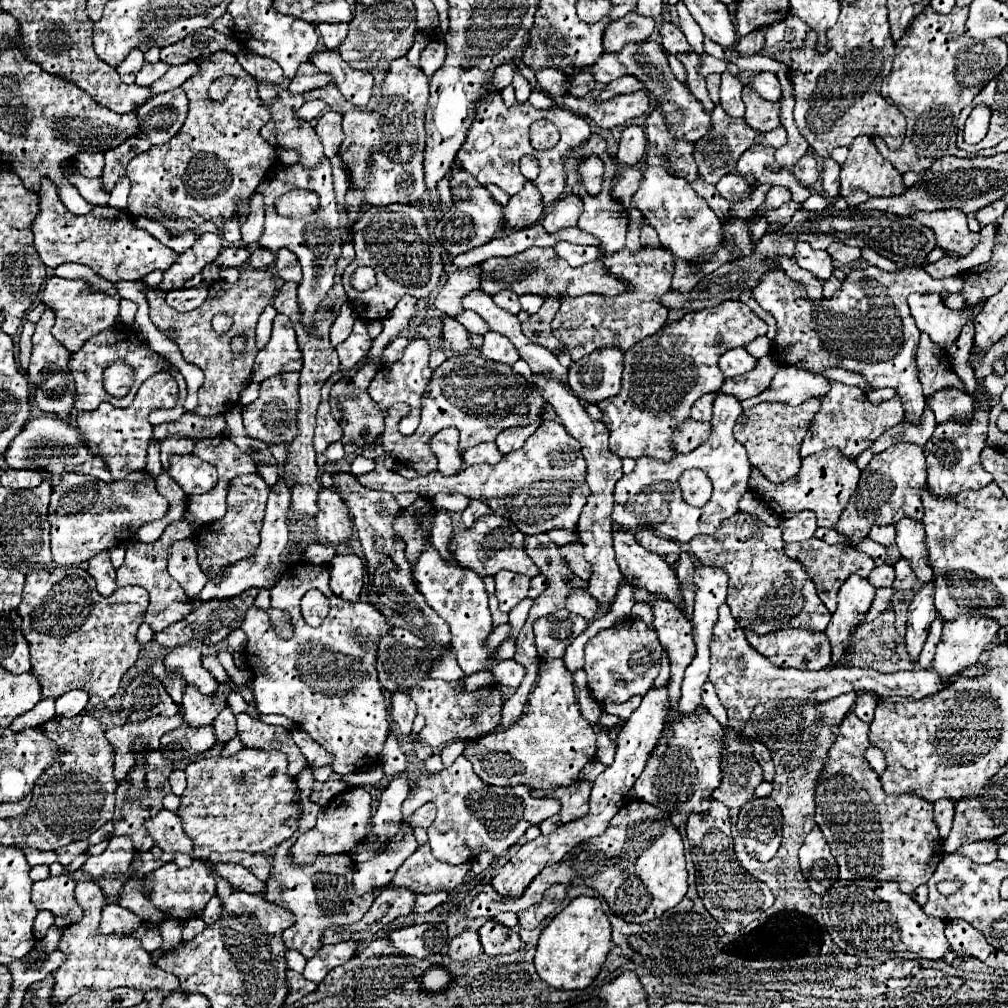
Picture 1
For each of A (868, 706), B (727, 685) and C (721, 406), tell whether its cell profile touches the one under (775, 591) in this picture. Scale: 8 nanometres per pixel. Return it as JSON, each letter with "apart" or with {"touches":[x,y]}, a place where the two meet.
{"A":"apart","B":{"touches":[733,616]},"C":{"touches":[714,531]}}

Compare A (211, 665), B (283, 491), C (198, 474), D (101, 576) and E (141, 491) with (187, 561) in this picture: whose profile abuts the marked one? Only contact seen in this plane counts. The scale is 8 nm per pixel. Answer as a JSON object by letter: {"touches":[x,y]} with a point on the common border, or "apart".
{"A":"apart","B":{"touches":[203,587]},"C":"apart","D":"apart","E":"apart"}

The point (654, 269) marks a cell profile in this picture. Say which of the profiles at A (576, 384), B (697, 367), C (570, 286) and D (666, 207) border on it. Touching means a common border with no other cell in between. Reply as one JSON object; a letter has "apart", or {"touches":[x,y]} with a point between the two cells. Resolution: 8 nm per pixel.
{"A":{"touches":[598,349]},"B":{"touches":[643,338]},"C":{"touches":[599,294]},"D":{"touches":[669,250]}}

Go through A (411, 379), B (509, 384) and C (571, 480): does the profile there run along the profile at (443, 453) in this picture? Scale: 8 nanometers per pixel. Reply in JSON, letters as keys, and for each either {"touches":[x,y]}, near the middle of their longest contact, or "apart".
{"A":"apart","B":{"touches":[458,437]},"C":{"touches":[449,475]}}

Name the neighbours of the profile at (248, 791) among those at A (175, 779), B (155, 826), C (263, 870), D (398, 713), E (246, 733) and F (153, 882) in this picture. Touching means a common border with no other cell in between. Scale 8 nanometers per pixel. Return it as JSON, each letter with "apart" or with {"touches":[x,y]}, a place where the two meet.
{"A":{"touches":[186,785]},"B":{"touches":[185,832]},"C":{"touches":[237,851]},"D":"apart","E":{"touches":[274,749]},"F":{"touches":[201,860]}}

